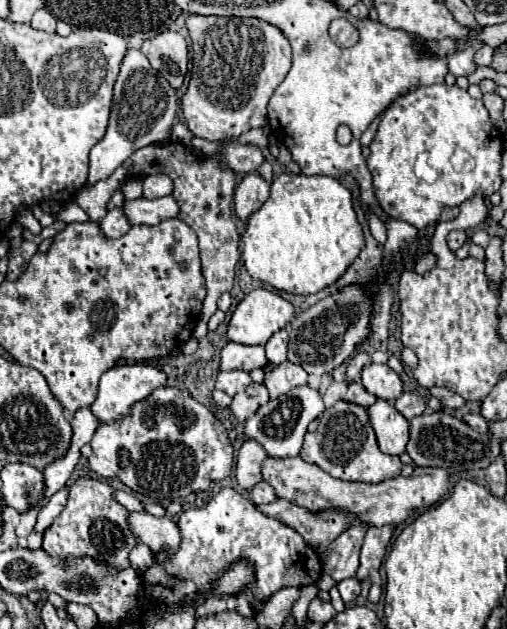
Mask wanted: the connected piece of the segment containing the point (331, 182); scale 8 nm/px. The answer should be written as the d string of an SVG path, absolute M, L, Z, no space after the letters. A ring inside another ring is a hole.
M281 174L271 184L271 196L267 202L249 216L243 234L243 262L253 280L271 284L275 290L291 294L315 294L335 284L345 270L359 256L365 246L365 236L357 214L353 210L351 192L331 176L305 176L305 174Z

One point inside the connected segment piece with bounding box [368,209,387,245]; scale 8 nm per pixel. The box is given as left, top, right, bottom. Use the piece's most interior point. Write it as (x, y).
(377, 227)

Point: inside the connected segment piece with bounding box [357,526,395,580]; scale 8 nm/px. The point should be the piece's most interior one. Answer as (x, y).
(373, 550)

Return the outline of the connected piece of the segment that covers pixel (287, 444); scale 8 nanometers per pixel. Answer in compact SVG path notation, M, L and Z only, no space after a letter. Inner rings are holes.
M297 386L297 388L291 388L283 396L269 400L249 420L245 420L243 436L247 440L257 440L265 448L267 456L271 458L299 456L299 450L303 446L303 436L307 432L309 422L313 422L323 410L325 410L325 404L321 400L321 394L315 388Z

